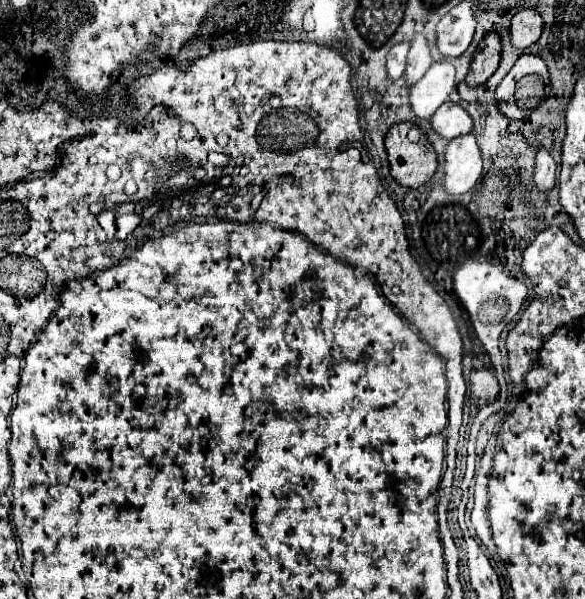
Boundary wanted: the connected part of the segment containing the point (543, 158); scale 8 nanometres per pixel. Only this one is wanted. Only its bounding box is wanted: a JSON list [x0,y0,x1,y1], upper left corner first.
[535,149,555,191]

